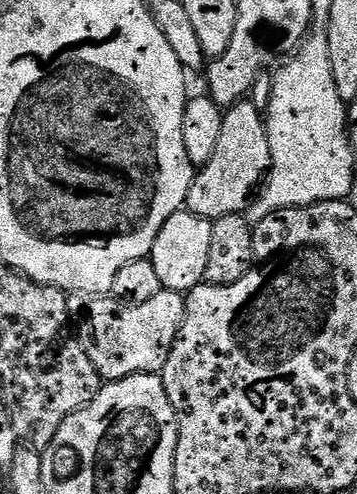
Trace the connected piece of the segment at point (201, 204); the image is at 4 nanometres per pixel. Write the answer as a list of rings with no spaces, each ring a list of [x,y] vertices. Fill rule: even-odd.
[[[243,99],[223,112],[220,143],[216,145],[212,159],[208,159],[195,172],[194,182],[186,196],[185,208],[211,219],[245,214],[259,196],[271,167],[272,147],[268,143],[263,110],[258,110],[250,99]]]

